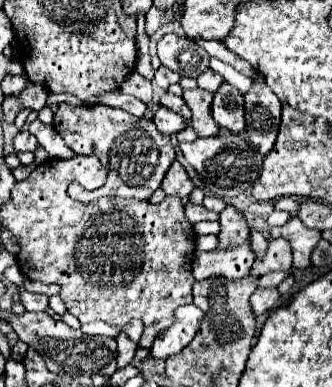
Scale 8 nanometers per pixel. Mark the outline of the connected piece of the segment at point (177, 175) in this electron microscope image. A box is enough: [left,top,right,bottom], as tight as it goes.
[161,160,195,198]

